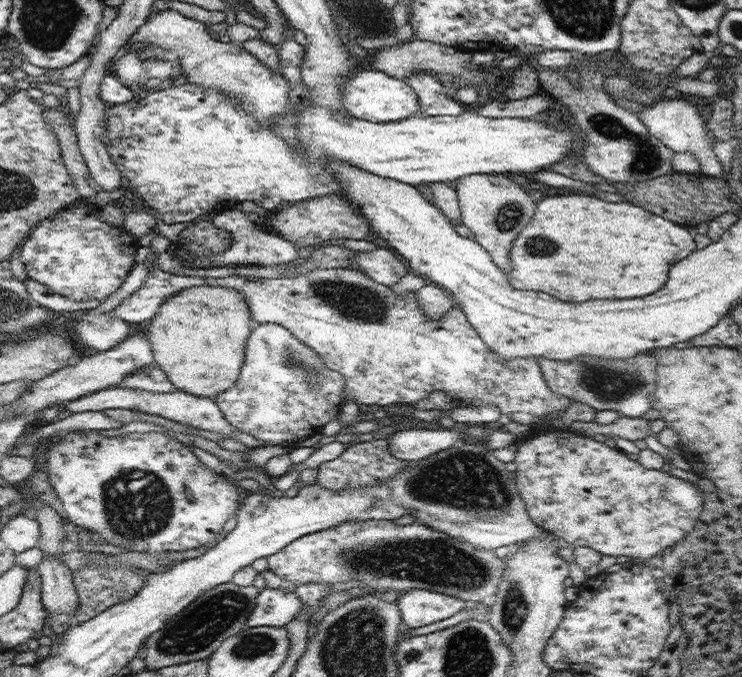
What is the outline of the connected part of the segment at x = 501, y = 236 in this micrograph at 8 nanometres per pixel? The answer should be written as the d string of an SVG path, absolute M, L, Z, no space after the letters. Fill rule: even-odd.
M505 173L463 176L457 179L455 191L461 212L459 223L474 232L473 239L490 253L494 265L508 276L512 270L510 248L518 233L530 222L536 208L532 200L536 198L532 198L532 192L526 191L525 187L514 182L512 176Z

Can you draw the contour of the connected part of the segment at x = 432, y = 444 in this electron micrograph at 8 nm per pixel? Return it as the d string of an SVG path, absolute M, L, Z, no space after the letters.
M408 429L390 435L388 450L398 460L417 461L446 450L464 438L464 433L451 429Z

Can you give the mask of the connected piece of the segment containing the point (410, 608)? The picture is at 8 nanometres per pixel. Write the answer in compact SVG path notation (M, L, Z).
M424 589L404 591L398 598L397 605L403 624L409 628L446 620L467 607L462 599Z

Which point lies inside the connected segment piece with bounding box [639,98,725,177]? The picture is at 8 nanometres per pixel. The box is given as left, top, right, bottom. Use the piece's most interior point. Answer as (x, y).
(675, 122)

